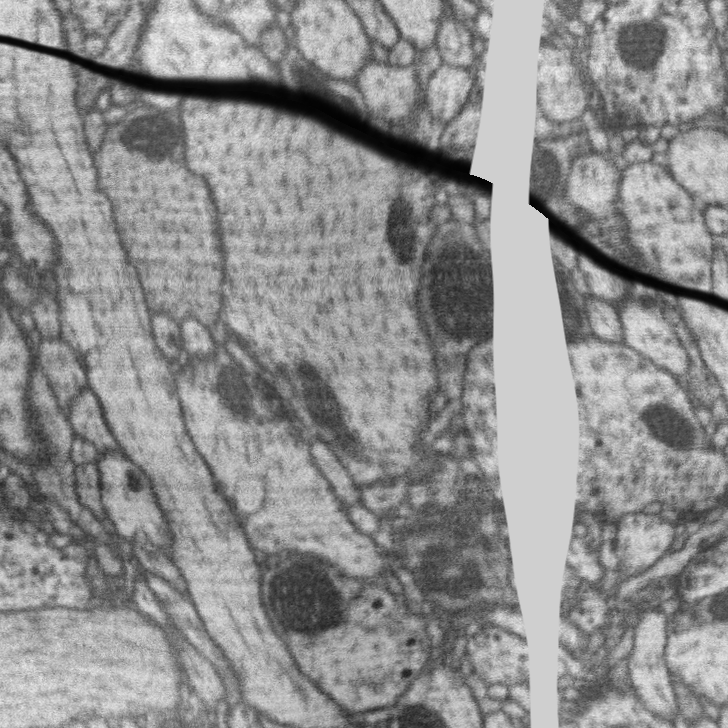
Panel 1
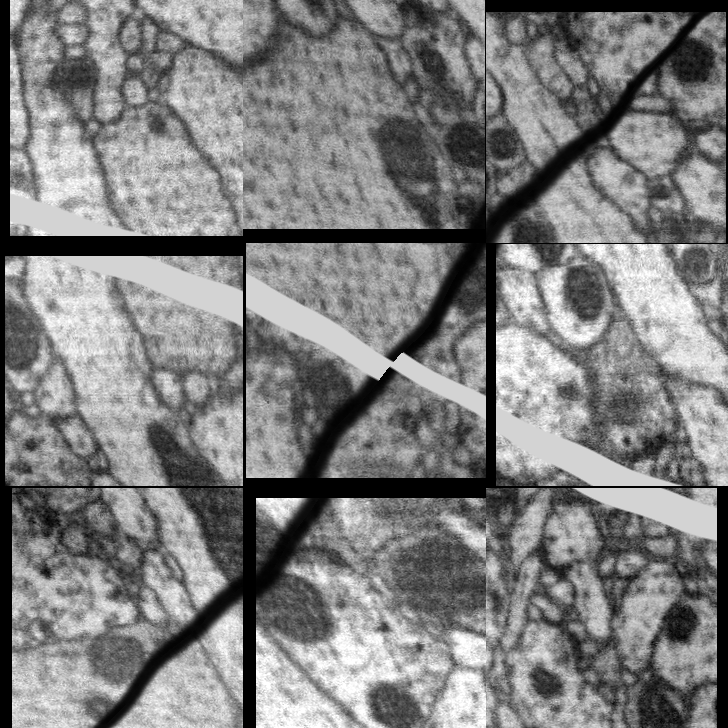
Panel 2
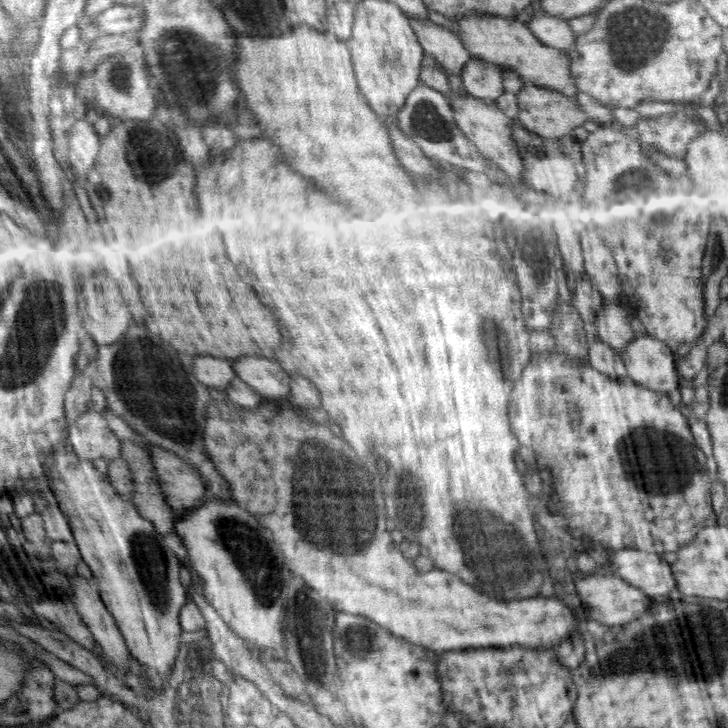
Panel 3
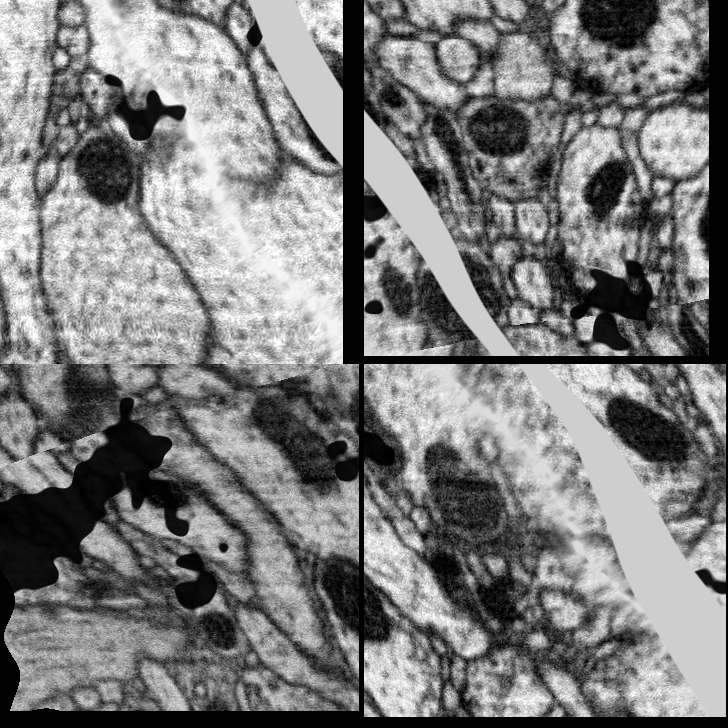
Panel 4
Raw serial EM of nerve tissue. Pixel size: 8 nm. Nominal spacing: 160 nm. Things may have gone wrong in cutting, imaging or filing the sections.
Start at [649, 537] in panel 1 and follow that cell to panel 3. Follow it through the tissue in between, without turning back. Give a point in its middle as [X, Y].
[649, 573]

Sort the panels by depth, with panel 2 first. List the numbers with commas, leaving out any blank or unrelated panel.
2, 1, 4, 3

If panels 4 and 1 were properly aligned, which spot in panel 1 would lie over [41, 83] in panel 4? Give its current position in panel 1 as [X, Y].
[72, 80]

